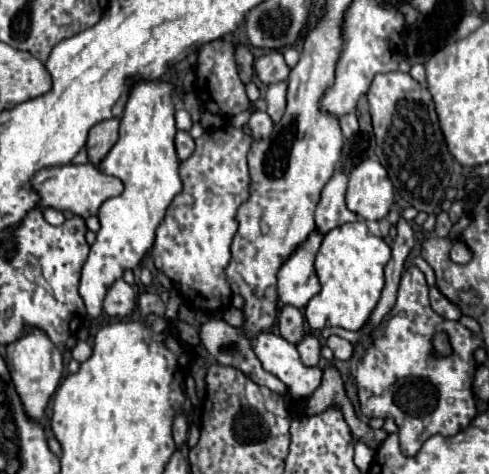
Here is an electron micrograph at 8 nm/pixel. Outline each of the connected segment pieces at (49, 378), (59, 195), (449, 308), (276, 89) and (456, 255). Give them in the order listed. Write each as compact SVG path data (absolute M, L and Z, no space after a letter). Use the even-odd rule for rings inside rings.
M32 328L20 340L8 344L6 364L10 368L14 388L18 388L18 396L22 400L22 406L26 408L26 416L30 416L30 420L38 422L44 416L44 410L46 410L50 396L56 392L56 388L60 384L62 352L50 342L50 338L46 334L42 334L38 328Z
M64 164L64 166L52 166L52 168L42 168L34 178L32 178L32 188L40 196L38 206L40 208L54 208L54 210L68 210L80 218L90 218L98 214L98 208L104 200L118 196L124 190L124 184L114 178L102 174L96 166L92 164Z
M436 286L430 288L430 304L434 308L434 312L438 312L442 318L448 318L448 320L458 320L462 316L458 304L452 304Z
M286 82L270 84L266 92L266 102L268 102L268 116L272 122L278 122L282 118L282 112L286 110Z
M452 238L450 258L452 258L452 262L456 262L456 264L466 264L466 262L470 262L472 252L470 252L470 248L466 248L466 244L464 244L460 238Z

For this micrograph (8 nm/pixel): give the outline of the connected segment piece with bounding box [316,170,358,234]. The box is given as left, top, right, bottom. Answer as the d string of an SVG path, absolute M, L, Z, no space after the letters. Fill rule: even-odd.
M336 170L336 174L330 178L330 182L322 190L322 198L316 208L316 230L326 234L338 224L356 222L358 216L346 208L344 194L346 194L348 178L342 170Z

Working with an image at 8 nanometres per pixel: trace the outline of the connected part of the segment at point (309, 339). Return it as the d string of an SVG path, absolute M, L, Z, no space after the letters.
M310 334L298 344L298 352L302 356L302 364L306 364L306 366L316 366L320 360L320 344Z

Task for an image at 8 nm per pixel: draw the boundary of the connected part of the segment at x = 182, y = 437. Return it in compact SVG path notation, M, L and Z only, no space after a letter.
M178 414L174 418L174 426L172 426L172 432L174 432L174 442L176 446L182 446L186 442L186 436L188 436L188 420L184 414Z

